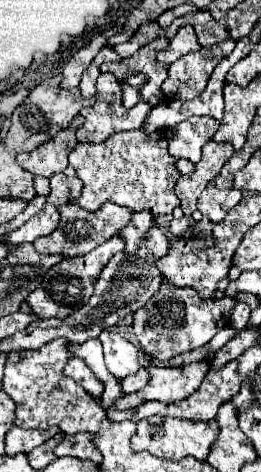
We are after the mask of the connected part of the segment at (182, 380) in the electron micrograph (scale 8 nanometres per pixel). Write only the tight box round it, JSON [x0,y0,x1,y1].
[116,361,208,409]

